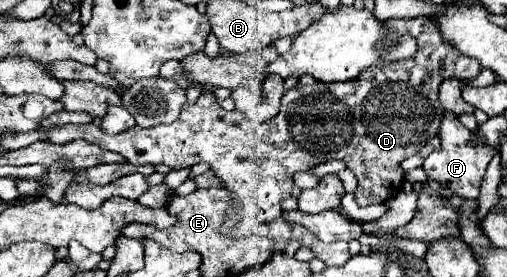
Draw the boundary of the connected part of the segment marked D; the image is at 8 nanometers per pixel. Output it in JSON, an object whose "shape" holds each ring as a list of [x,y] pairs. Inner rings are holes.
{"shape":[[[431,17],[389,19],[387,25],[395,33],[411,33],[419,45],[417,55],[395,65],[367,69],[359,81],[335,85],[297,85],[281,97],[281,111],[259,127],[247,123],[239,111],[225,111],[219,107],[215,95],[207,91],[195,105],[185,105],[177,121],[171,125],[157,125],[143,129],[135,125],[117,135],[107,135],[99,125],[63,125],[47,131],[49,143],[67,143],[71,139],[85,139],[103,149],[121,153],[129,163],[165,163],[171,169],[185,169],[197,163],[207,163],[229,189],[229,205],[223,213],[221,233],[231,239],[249,235],[275,237],[277,249],[287,239],[303,241],[305,227],[285,221],[281,201],[291,195],[293,173],[317,167],[329,159],[341,159],[357,177],[359,185],[355,201],[359,207],[385,203],[401,191],[403,171],[401,161],[415,155],[427,141],[431,141],[441,127],[445,109],[439,101],[439,85],[447,77],[473,81],[481,73],[475,59],[463,57],[451,49],[439,35]]]}

